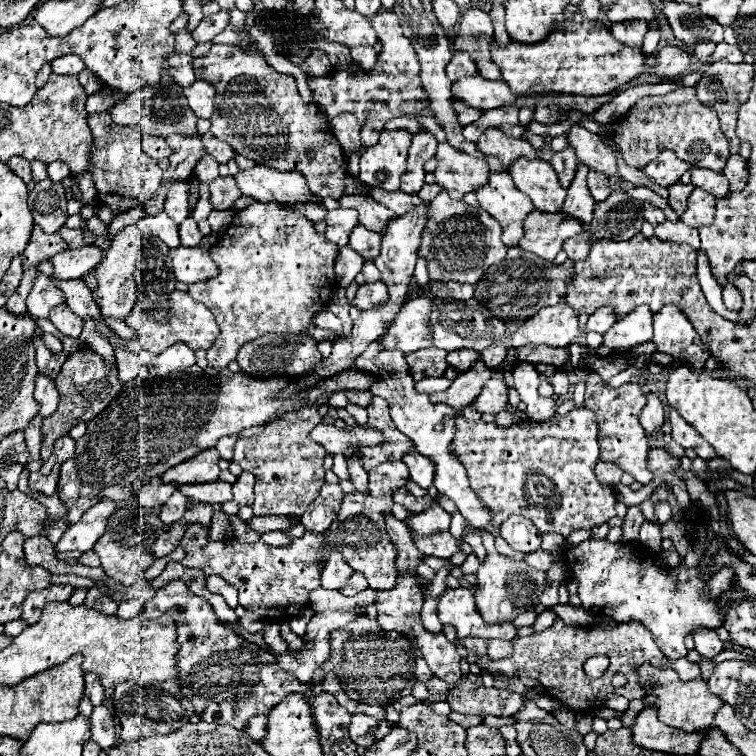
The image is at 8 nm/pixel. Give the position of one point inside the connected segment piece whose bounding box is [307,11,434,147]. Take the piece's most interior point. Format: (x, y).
(375, 96)

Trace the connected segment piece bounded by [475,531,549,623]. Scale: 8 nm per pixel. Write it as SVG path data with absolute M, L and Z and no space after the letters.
M487 531L483 535L483 545L487 549L487 559L481 563L477 571L477 587L475 587L475 601L479 613L487 623L495 623L501 619L515 619L517 609L533 609L539 605L539 597L549 585L545 571L533 571L525 561L513 561L505 555L499 555L495 549L495 537Z

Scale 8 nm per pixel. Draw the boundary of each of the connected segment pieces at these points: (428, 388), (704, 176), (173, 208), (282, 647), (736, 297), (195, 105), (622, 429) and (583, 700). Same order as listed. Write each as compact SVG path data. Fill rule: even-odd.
M425 377L425 379L421 379L421 381L415 383L417 391L421 391L421 393L425 393L425 395L445 391L449 385L451 385L451 381L449 381L447 377L433 377L433 379L431 379L431 377Z
M695 167L693 169L693 185L713 193L715 197L725 197L729 193L729 183L727 183L725 175L709 171L709 169L697 169Z
M175 181L169 187L169 193L165 197L165 211L173 219L175 213L189 213L189 203L187 203L187 183L185 181Z
M275 621L267 623L263 629L263 639L273 649L273 653L285 653L287 651L287 645L279 635L279 623L275 623Z
M727 283L723 287L723 301L725 301L725 307L731 309L731 311L739 311L741 305L743 305L743 297L741 297L739 289L733 287L731 283Z
M199 79L191 87L185 87L183 93L185 93L187 101L189 101L189 107L195 111L197 117L209 119L215 113L215 105L213 105L215 87L211 83Z
M589 373L587 391L585 391L585 407L595 411L597 415L601 461L617 463L625 473L631 473L635 481L647 485L653 479L653 473L647 469L649 443L647 443L645 429L639 423L639 413L643 405L645 405L645 395L641 393L639 385L623 383L617 389L609 389L601 383L601 377L597 373Z
M561 619L555 621L553 627L545 629L543 633L531 635L531 637L517 637L513 639L514 652L511 657L497 659L493 661L491 657L479 657L477 665L479 669L483 667L485 659L485 669L491 675L505 675L511 678L531 677L537 679L549 693L549 697L561 701L565 707L573 711L593 711L599 709L607 693L613 693L611 679L615 673L623 673L627 677L627 685L623 687L623 697L625 699L643 699L643 689L639 685L639 675L637 669L647 661L653 666L659 667L659 663L666 659L657 649L651 633L637 621L631 623L615 623L613 629L595 629L595 627L571 627L565 625ZM593 655L607 655L611 659L611 665L599 679L591 679L585 675L583 665L589 657Z

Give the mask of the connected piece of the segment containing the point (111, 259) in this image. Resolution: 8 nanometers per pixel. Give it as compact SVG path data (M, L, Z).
M129 225L123 229L121 235L117 235L111 243L111 249L103 263L97 267L97 281L99 287L95 289L97 305L101 307L101 313L107 317L117 317L117 319L127 319L131 313L135 301L137 301L137 291L135 291L135 269L137 269L137 259L139 259L139 249L141 249L141 235L137 225Z

